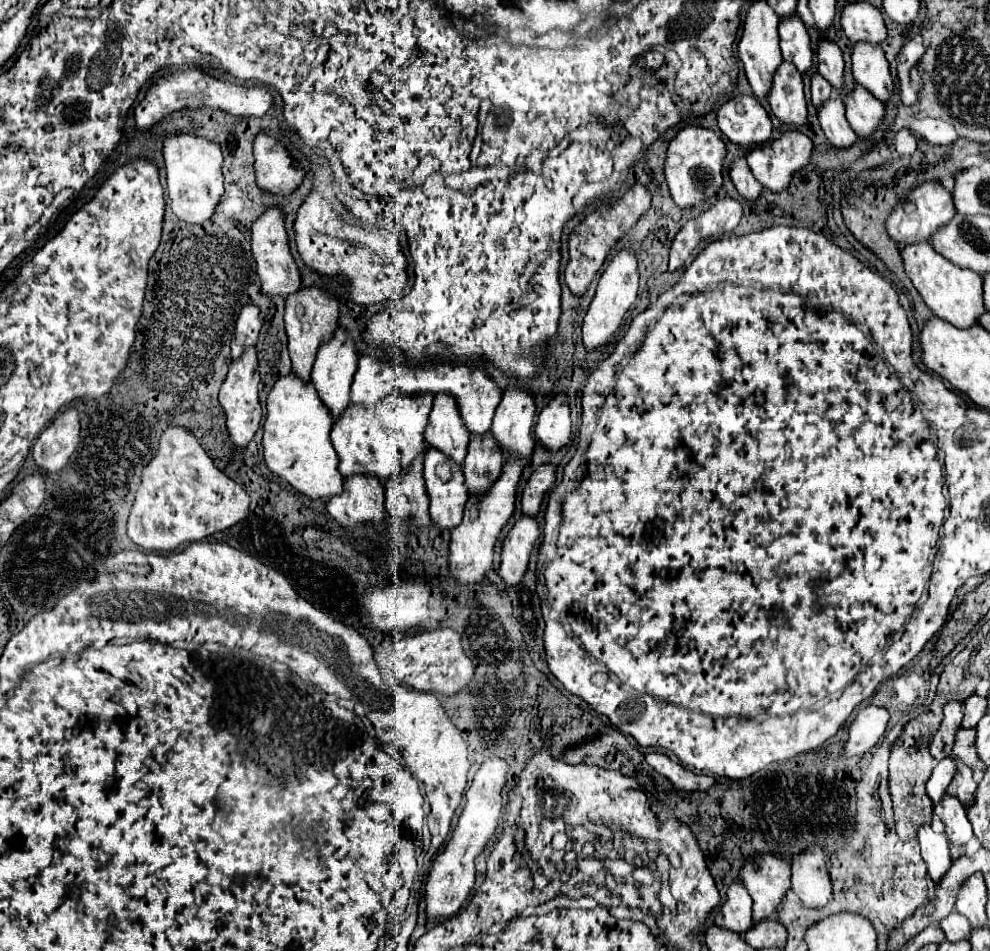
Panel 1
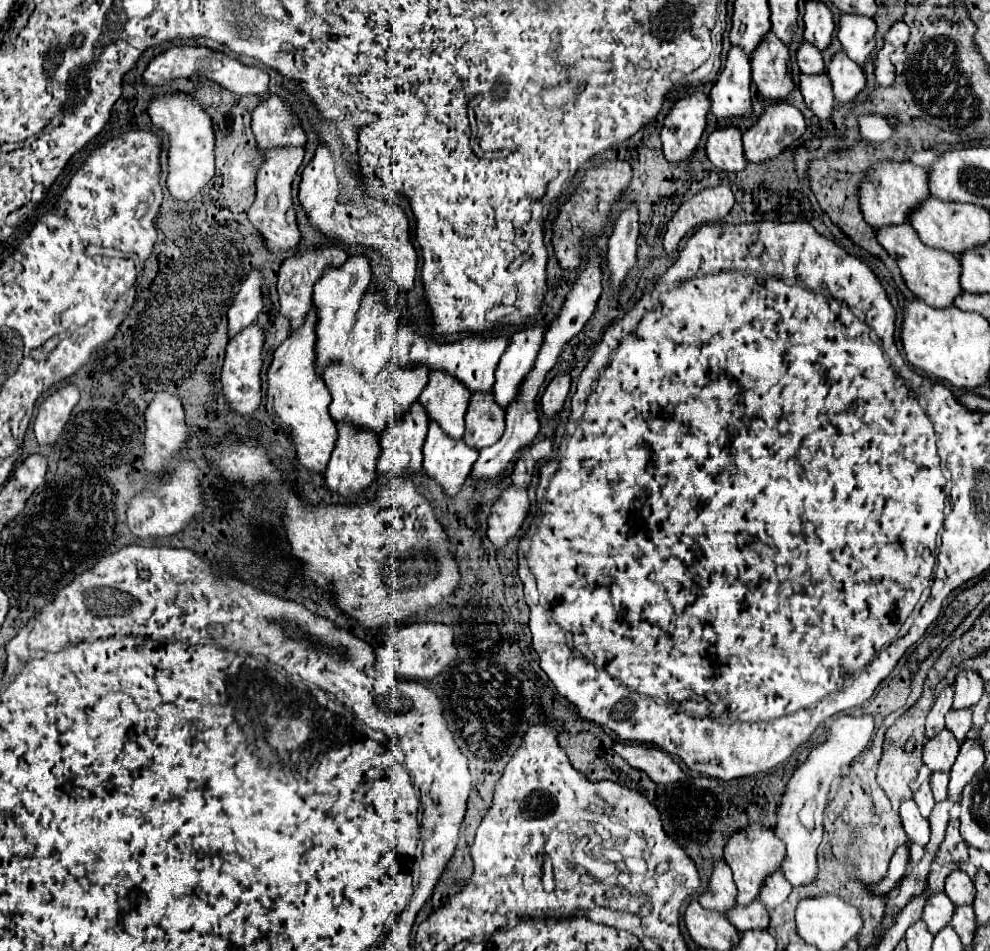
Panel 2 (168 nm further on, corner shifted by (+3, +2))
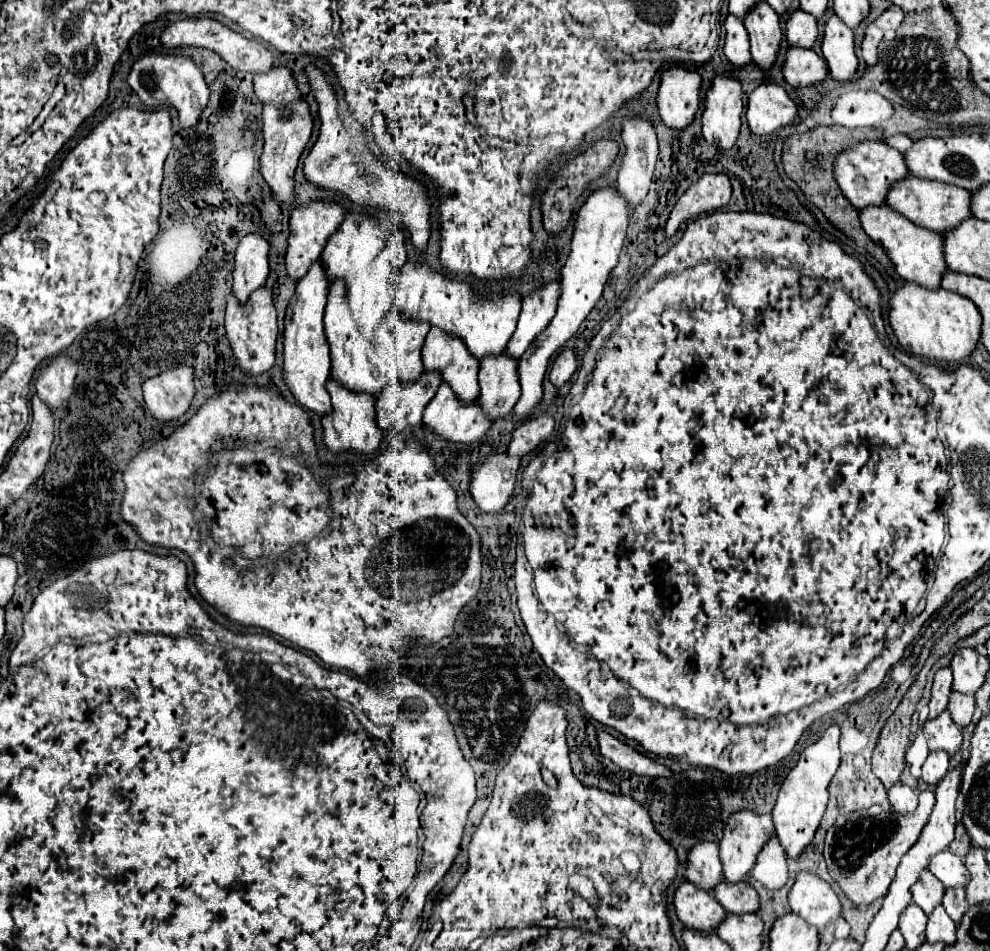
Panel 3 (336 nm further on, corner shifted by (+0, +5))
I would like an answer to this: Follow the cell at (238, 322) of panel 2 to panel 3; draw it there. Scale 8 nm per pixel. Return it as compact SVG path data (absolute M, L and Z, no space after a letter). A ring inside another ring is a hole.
M259 233L245 235L235 251L235 269L233 269L233 293L239 301L247 301L253 289L265 285L269 273L269 243Z

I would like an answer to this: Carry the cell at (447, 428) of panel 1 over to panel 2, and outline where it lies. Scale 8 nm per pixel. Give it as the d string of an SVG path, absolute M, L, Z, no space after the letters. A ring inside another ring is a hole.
M430 372L428 388L420 394L420 406L426 410L428 420L436 422L452 440L462 440L464 436L464 414L470 402L470 392L464 390L464 384L454 380L444 372Z

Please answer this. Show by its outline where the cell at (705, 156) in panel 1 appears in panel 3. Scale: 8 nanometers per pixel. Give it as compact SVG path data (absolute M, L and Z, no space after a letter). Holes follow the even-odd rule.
M673 65L661 75L657 105L661 119L671 129L687 127L699 111L701 77L683 65Z

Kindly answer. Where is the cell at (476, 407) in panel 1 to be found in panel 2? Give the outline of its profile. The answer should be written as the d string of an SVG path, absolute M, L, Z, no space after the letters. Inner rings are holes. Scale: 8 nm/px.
M418 336L412 342L412 352L408 352L408 356L400 356L398 362L404 368L424 362L428 366L428 370L442 370L442 372L454 376L456 380L460 380L470 390L470 394L476 394L476 392L488 394L488 392L492 392L494 372L496 372L498 360L504 354L506 346L508 346L508 340L502 338L502 336L500 338L472 336L472 338L462 338L462 340L454 342L454 344L438 344L434 340Z

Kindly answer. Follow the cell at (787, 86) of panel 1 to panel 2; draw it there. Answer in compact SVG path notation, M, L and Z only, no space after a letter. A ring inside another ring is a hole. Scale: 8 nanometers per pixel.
M772 32L764 38L764 44L760 44L760 50L756 50L750 58L752 64L752 80L758 86L758 92L774 102L788 100L788 96L794 90L792 80L792 56Z

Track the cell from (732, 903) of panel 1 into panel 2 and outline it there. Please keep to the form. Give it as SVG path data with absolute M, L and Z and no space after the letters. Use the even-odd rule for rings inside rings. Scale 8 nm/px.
M718 860L716 868L710 876L708 890L700 896L698 902L706 910L726 914L728 910L732 910L736 906L736 896L738 896L738 890L732 880L732 870L728 868L728 864L724 860Z

